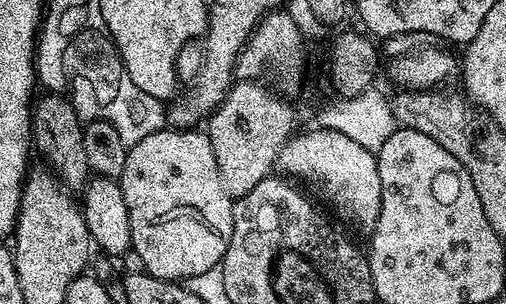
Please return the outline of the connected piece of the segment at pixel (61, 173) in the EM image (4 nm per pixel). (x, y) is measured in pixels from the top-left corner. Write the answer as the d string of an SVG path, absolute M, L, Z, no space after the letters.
M45 92L45 97L37 96L32 106L32 139L35 148L44 155L47 168L60 178L61 185L69 191L83 190L90 180L90 170L86 159L85 122L80 120L72 102L63 92Z

